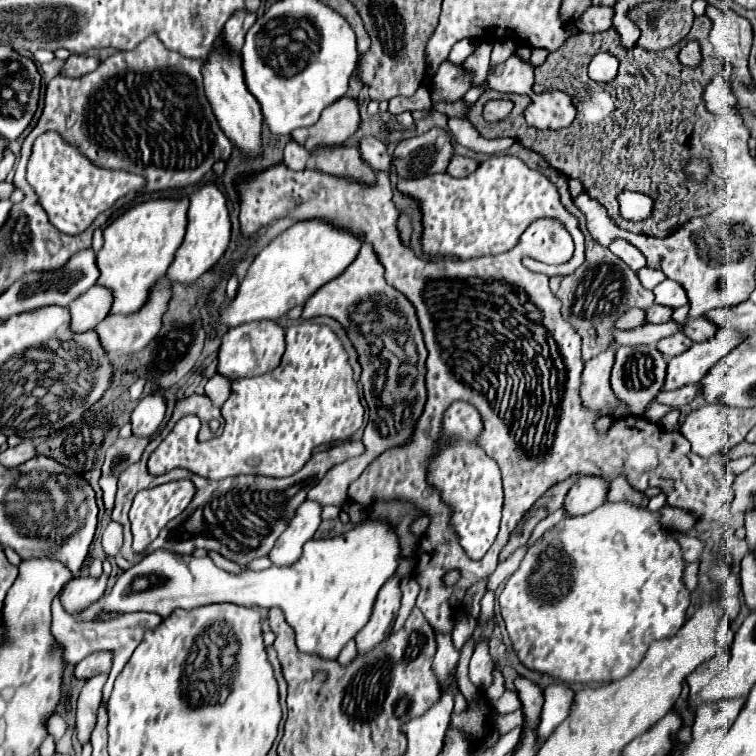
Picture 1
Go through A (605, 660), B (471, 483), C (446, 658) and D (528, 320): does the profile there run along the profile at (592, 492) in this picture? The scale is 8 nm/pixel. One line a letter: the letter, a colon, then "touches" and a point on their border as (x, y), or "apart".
A: touches (588, 513)
B: apart
C: apart
D: touches (594, 476)

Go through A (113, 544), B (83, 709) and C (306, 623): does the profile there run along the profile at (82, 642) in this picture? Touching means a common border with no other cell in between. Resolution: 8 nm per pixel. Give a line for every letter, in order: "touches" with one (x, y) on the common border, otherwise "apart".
A: apart
B: touches (103, 687)
C: touches (143, 611)

